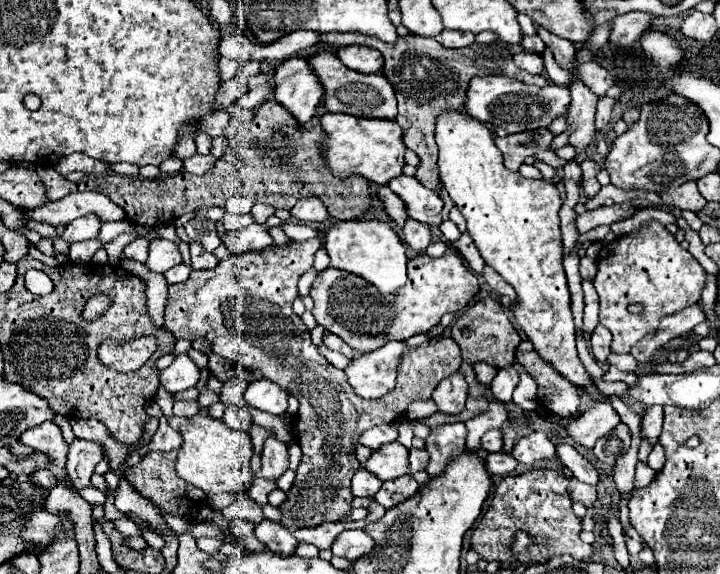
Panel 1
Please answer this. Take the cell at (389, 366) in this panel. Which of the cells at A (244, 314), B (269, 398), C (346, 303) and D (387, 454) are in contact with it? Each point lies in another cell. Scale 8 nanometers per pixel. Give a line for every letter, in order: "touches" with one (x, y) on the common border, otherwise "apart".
A: touches (360, 395)
B: apart
C: touches (381, 346)
D: apart

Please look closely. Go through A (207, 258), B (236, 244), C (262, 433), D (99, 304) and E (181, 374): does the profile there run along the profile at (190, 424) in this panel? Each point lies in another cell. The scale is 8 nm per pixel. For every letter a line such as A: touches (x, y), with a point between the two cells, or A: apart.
A: apart
B: apart
C: touches (251, 442)
D: apart
E: apart

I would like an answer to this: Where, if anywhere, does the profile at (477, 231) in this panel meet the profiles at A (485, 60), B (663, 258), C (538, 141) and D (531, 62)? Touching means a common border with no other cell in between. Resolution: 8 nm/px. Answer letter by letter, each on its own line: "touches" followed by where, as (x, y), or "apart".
A: touches (437, 144)
B: apart
C: touches (502, 156)
D: apart

